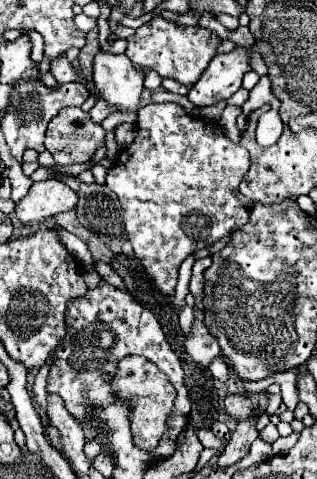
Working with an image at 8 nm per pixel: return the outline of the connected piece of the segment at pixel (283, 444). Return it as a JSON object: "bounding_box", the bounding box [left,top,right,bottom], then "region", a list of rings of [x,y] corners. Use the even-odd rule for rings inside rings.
{"bounding_box":[273,433,299,455],"region":[[[291,433],[289,437],[279,437],[275,443],[273,443],[273,453],[277,455],[277,453],[287,453],[295,443],[297,443],[297,439],[299,439],[299,435],[295,435],[295,433]]]}

